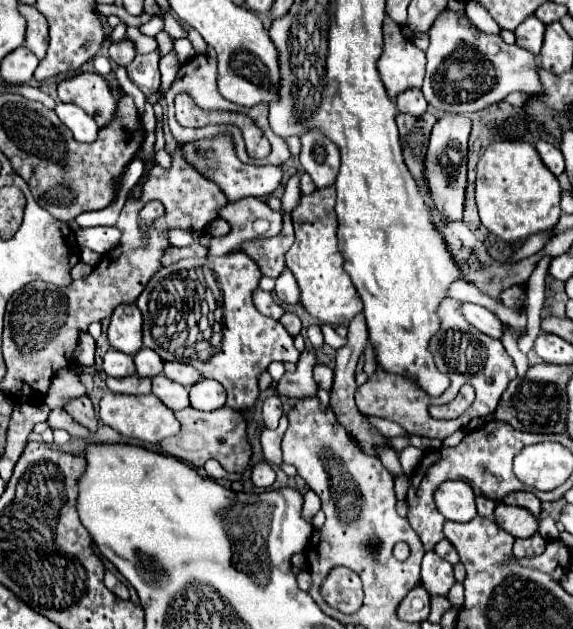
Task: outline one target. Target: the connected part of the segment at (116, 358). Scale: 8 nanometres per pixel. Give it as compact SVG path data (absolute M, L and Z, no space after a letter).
M109 349L103 357L105 361L105 373L109 377L129 377L129 375L135 375L135 365L133 365L133 357L131 355L125 355L121 351L115 351L115 349Z

